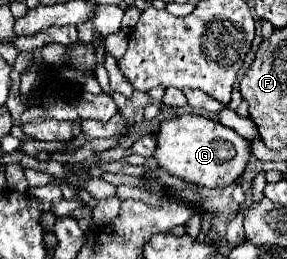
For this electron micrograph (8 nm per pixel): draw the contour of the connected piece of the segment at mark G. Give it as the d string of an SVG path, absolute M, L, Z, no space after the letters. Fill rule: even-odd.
M184 114L172 120L164 120L160 124L156 160L172 176L186 180L188 184L206 188L226 188L240 178L248 164L248 158L250 142L216 120L196 114Z

